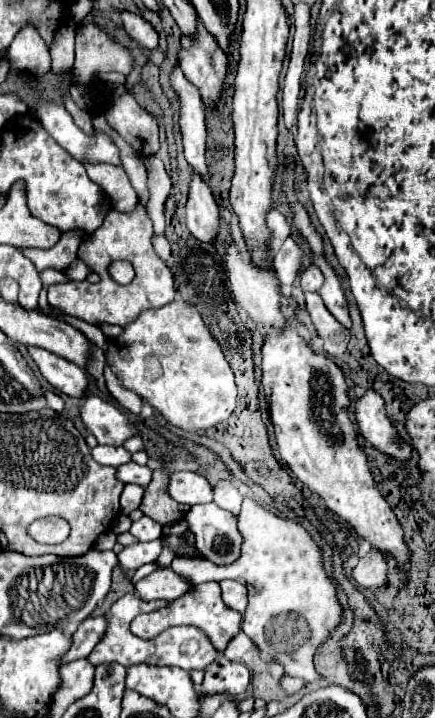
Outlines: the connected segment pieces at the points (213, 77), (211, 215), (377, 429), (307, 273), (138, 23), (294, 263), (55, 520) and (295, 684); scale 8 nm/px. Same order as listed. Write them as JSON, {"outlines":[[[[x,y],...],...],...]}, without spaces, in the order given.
{"outlines":[[[[201,21],[197,23],[195,33],[179,49],[179,67],[185,77],[199,87],[203,103],[211,107],[221,95],[227,73],[227,55]]],[[[193,173],[187,197],[187,229],[197,241],[209,243],[219,229],[219,209],[211,195],[209,185],[199,173]]],[[[367,389],[357,399],[355,417],[357,417],[359,433],[375,449],[379,449],[381,453],[387,453],[399,461],[407,461],[411,457],[411,453],[413,453],[411,445],[403,447],[403,441],[397,437],[395,427],[391,425],[391,421],[385,415],[385,401],[377,391]]],[[[309,265],[307,269],[303,269],[303,273],[299,277],[299,283],[301,283],[303,291],[317,291],[323,283],[323,275],[315,265]]],[[[123,13],[123,29],[145,49],[153,51],[157,47],[157,33],[155,29],[141,17],[141,15],[135,15],[135,13]]],[[[289,237],[273,255],[273,269],[283,287],[291,287],[291,283],[297,279],[301,269],[301,257],[303,249],[293,237]]],[[[43,517],[29,527],[29,535],[33,535],[37,543],[61,543],[69,537],[69,531],[69,523],[61,517]]],[[[283,675],[279,685],[281,685],[281,689],[285,691],[285,695],[295,695],[295,693],[299,693],[299,691],[305,687],[305,681],[303,681],[303,679],[289,677],[289,675]]]]}

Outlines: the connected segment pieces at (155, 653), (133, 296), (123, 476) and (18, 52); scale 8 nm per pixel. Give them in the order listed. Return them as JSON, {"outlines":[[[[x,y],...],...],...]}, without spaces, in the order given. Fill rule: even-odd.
{"outlines":[[[[123,595],[119,601],[111,605],[109,613],[105,615],[107,631],[97,643],[97,647],[91,651],[87,661],[93,665],[115,661],[121,663],[123,667],[129,667],[133,663],[149,663],[149,665],[175,665],[185,671],[205,669],[217,657],[217,651],[213,649],[209,639],[205,639],[205,635],[201,635],[201,631],[197,631],[195,627],[171,627],[151,641],[139,639],[129,631],[129,623],[133,621],[133,617],[147,613],[151,609],[161,609],[165,605],[167,605],[165,601],[143,601],[137,595]]],[[[137,203],[137,207],[131,213],[121,213],[117,209],[111,209],[101,227],[89,233],[77,251],[77,257],[83,259],[87,267],[101,277],[101,281],[97,285],[91,285],[87,281],[51,285],[47,291],[49,305],[59,309],[61,313],[79,317],[87,323],[111,323],[123,327],[125,323],[129,323],[129,319],[133,319],[145,309],[155,309],[171,303],[175,299],[175,283],[171,279],[171,269],[153,251],[151,235],[153,235],[153,225],[141,203]],[[117,259],[131,261],[135,269],[135,279],[129,285],[117,285],[107,275],[109,263]]],[[[129,461],[129,463],[117,467],[115,477],[121,483],[137,483],[141,487],[147,487],[149,485],[149,479],[151,479],[151,469],[149,467],[141,467],[141,465]]],[[[25,23],[9,47],[11,69],[25,69],[29,73],[45,73],[49,69],[49,51],[47,43],[33,27]]]]}

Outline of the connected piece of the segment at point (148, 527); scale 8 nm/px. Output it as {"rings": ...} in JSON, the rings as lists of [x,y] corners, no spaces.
{"rings":[[[141,517],[139,521],[133,521],[129,533],[137,541],[153,541],[153,539],[157,539],[157,537],[163,535],[161,525],[159,523],[153,523],[153,519],[149,519],[149,517]]]}

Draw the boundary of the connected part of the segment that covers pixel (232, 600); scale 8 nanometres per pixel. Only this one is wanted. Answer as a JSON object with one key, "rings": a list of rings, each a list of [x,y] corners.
{"rings":[[[219,581],[219,587],[221,587],[221,593],[223,593],[223,601],[231,609],[243,613],[245,607],[247,607],[247,591],[245,591],[245,587],[241,583],[237,583],[237,581]]]}

